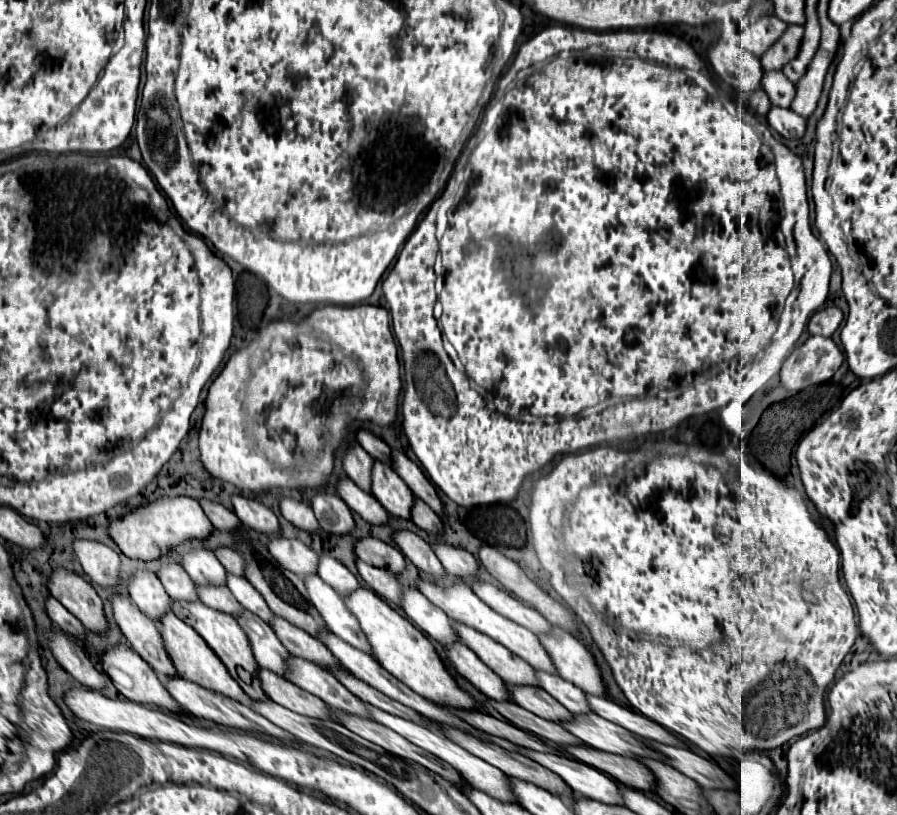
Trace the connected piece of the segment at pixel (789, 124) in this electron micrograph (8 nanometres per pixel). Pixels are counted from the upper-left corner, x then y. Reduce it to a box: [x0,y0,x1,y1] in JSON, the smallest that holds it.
[767,106,805,138]

